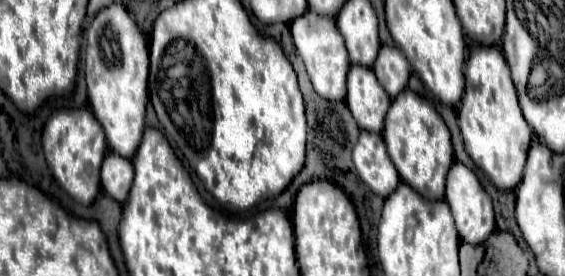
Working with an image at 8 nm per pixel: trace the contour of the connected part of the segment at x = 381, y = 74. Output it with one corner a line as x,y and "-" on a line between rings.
383,45
379,49
373,71
379,83
385,87
385,91
393,99
405,89
407,79
411,75
411,65
407,65
407,57
403,57
403,53
399,53
397,47

